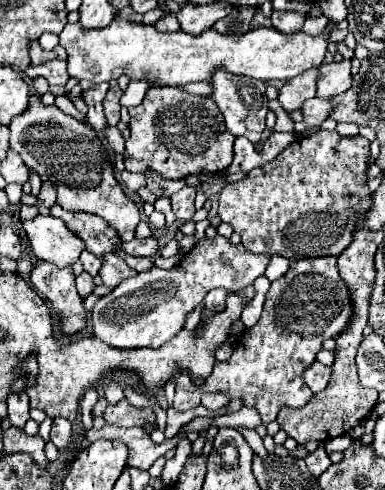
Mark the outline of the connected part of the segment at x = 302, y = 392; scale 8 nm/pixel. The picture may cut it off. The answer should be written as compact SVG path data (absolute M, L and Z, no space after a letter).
M319 256L319 258L307 258L307 260L291 260L291 266L287 274L271 282L271 288L265 298L263 314L259 322L253 328L247 328L233 350L231 358L227 362L217 362L211 376L205 380L205 384L195 386L191 378L181 376L177 380L177 392L173 408L177 412L187 412L191 408L197 408L201 404L201 396L207 392L223 392L227 396L241 398L245 408L255 408L261 414L261 420L265 424L273 422L283 406L301 408L309 402L313 392L305 386L301 380L301 372L305 366L309 366L315 360L315 354L321 350L321 344L325 338L333 338L339 332L343 332L349 324L351 316L351 298L345 282L339 276L337 270L337 258L335 256Z

